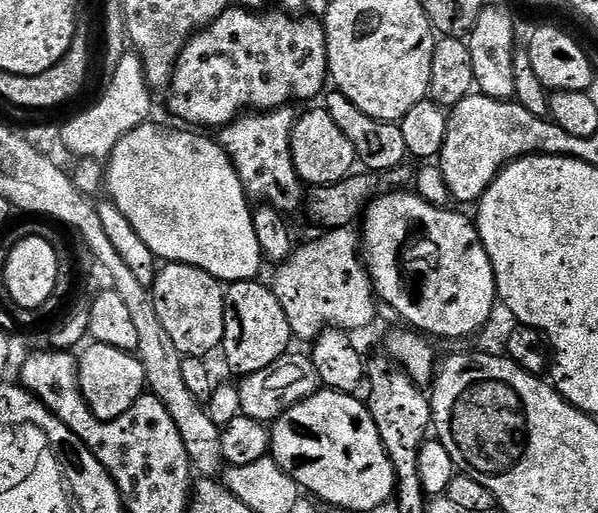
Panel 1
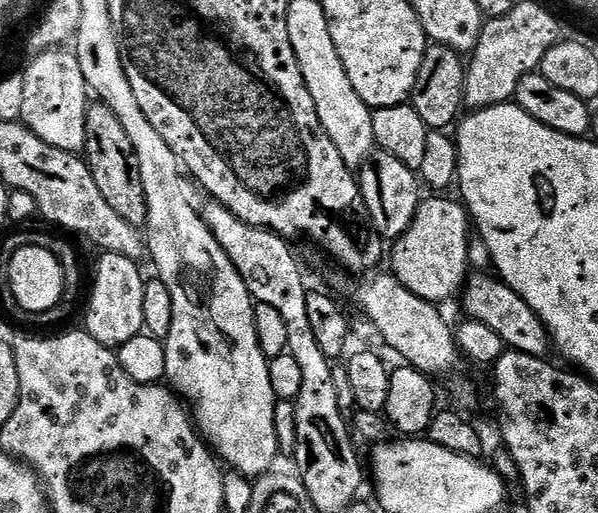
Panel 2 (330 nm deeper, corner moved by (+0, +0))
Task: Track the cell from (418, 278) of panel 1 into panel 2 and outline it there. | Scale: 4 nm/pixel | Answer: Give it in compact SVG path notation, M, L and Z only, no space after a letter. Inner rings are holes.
M476 274L476 277L473 275L463 289L462 297L464 296L467 315L490 326L490 330L494 330L494 334L498 334L498 338L502 338L511 351L547 357L550 352L548 331L538 318L538 314L534 314L534 310L530 310L530 306L526 306L526 302L522 302L522 298L518 298L518 294L514 294L514 290L510 290L510 286L503 280L499 278L491 280L484 275L488 274Z

